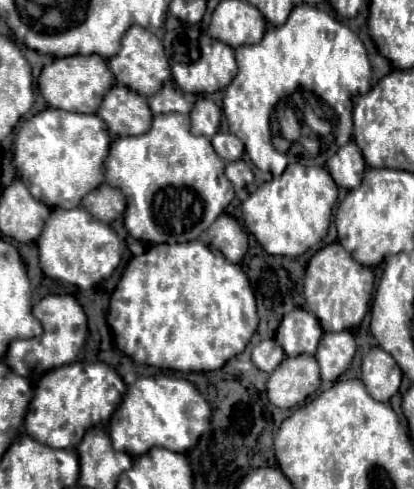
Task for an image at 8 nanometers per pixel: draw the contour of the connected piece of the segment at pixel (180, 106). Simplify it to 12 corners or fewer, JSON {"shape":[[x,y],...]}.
{"shape":[[173,81],[149,97],[153,115],[187,115],[193,105]]}

